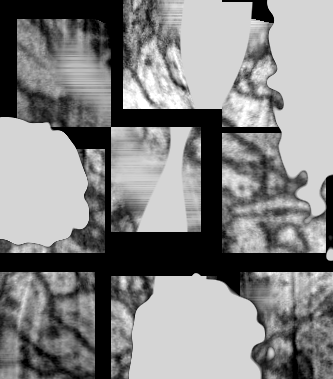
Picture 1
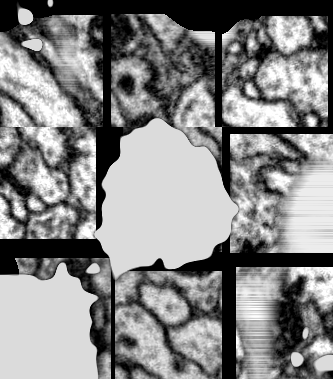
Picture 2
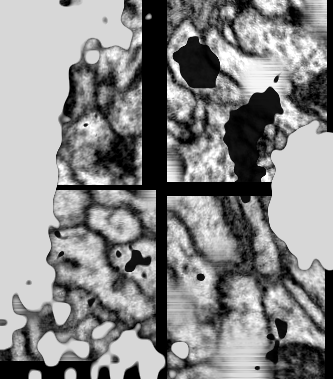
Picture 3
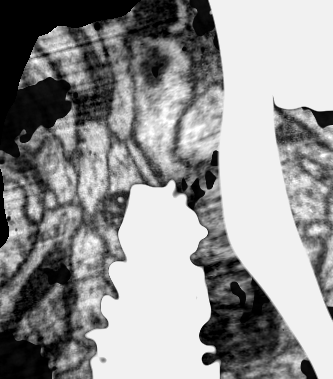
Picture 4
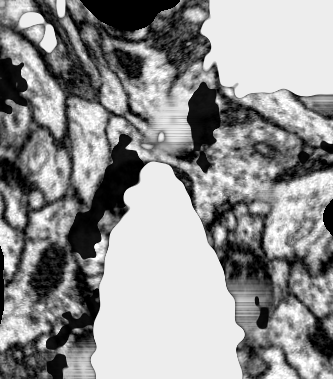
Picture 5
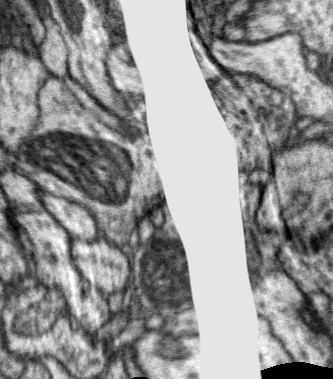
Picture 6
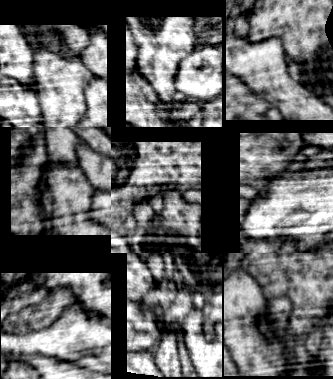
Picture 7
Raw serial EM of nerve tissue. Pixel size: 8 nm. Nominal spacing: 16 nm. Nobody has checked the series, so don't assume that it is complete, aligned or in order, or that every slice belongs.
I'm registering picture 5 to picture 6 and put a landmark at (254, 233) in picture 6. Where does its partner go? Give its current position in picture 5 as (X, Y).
(265, 259)

